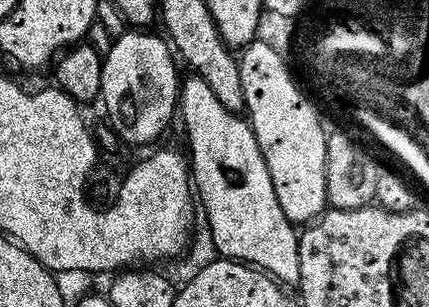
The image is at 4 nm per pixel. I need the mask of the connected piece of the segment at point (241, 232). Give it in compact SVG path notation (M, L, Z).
M191 73L182 80L179 89L178 114L183 115L183 127L187 130L187 143L191 146L189 154L189 174L203 190L203 209L207 213L207 227L211 230L211 243L218 254L225 259L236 259L266 271L272 279L283 285L299 282L299 236L296 224L291 223L281 204L277 201L277 189L273 189L273 177L269 177L269 165L257 145L250 122L242 114L225 109L217 101L217 93L205 85L201 76Z

